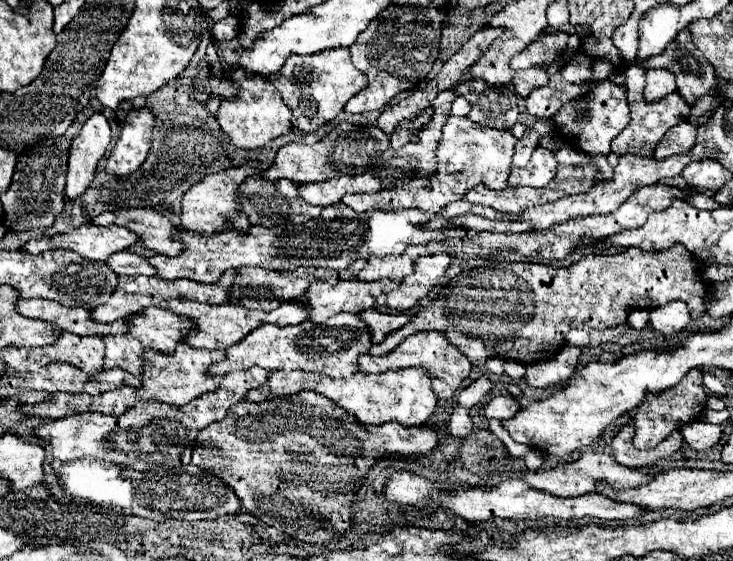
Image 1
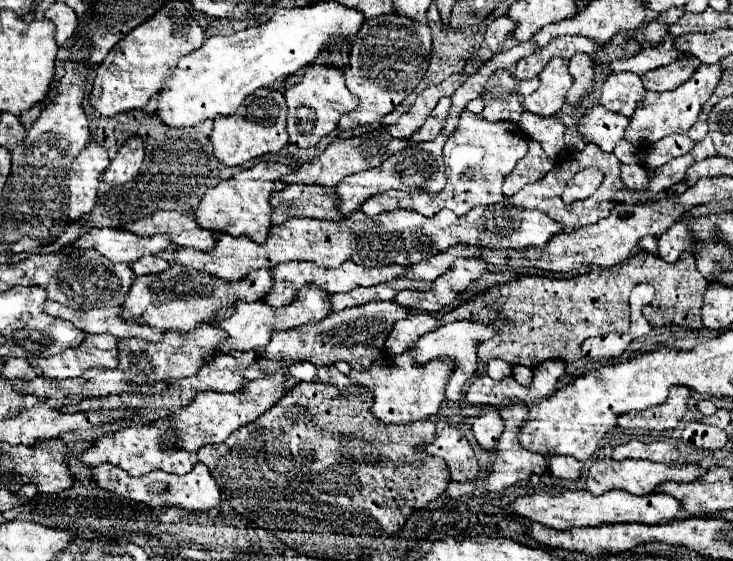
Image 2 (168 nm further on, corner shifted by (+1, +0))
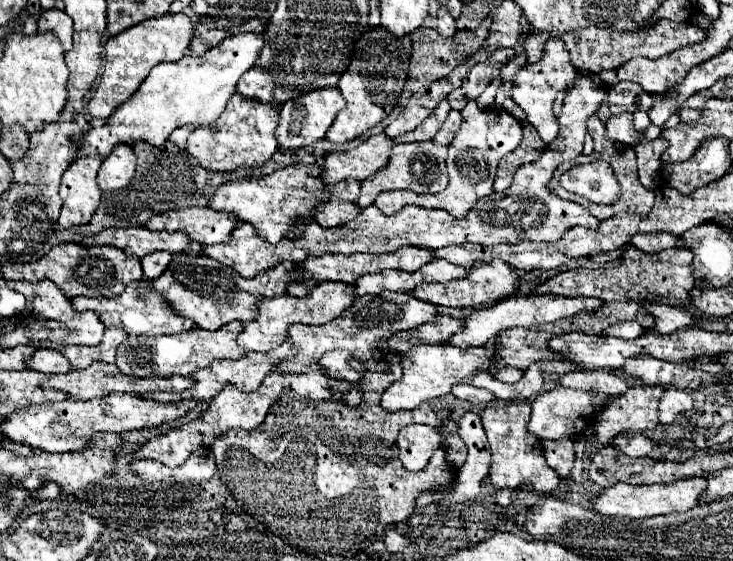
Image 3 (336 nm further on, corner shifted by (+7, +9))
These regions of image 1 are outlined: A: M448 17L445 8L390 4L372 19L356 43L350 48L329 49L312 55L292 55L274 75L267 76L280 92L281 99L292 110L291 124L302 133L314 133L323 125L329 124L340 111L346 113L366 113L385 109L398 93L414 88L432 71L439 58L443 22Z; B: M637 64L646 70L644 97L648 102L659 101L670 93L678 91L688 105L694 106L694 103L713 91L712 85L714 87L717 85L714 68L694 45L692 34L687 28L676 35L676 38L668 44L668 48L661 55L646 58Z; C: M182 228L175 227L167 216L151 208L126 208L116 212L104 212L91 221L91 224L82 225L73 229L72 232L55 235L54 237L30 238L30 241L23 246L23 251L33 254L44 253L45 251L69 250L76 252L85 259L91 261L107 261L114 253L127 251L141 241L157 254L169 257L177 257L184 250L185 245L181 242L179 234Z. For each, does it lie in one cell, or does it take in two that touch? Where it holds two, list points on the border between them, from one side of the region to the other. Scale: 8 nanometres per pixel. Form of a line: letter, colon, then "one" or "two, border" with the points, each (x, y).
A: two, border (348, 48), (349, 59), (362, 73), (367, 83), (342, 107), (343, 109)
B: two, border (646, 70), (656, 67), (667, 68), (675, 77), (677, 90)
C: two, border (91, 224), (118, 224), (125, 226), (141, 240)

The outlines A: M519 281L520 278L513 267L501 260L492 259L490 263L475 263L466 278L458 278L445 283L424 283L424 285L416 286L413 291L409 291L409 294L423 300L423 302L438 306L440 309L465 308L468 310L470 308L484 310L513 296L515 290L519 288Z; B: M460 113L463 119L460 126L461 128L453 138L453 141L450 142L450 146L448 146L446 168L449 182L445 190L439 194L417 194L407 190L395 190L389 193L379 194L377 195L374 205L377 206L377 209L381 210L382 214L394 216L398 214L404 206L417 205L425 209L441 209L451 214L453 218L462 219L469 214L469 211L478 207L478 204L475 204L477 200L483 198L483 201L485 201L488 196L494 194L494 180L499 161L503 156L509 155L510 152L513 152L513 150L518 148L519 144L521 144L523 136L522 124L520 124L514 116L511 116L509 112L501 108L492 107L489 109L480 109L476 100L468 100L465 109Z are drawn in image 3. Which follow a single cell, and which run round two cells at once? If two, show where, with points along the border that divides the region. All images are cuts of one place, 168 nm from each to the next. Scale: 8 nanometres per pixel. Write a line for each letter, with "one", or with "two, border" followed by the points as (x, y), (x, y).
A: one
B: one

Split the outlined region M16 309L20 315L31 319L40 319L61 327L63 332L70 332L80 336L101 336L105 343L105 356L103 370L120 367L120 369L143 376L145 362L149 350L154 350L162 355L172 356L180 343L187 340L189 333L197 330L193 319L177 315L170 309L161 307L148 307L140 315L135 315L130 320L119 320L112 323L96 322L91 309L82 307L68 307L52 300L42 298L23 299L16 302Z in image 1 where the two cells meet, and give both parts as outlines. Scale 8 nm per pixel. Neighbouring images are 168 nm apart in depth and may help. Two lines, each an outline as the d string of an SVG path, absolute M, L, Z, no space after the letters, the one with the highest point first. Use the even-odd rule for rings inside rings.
M42 298L23 299L16 302L16 309L20 315L31 319L40 319L61 327L63 332L70 332L80 336L123 335L128 332L125 320L112 323L96 322L91 309L82 307L68 307L52 300Z
M148 307L143 313L135 315L126 322L128 332L125 334L103 337L105 343L103 370L120 367L120 369L132 373L134 376L142 377L149 350L172 356L176 352L177 346L187 340L189 333L197 330L193 319L177 315L166 307Z

